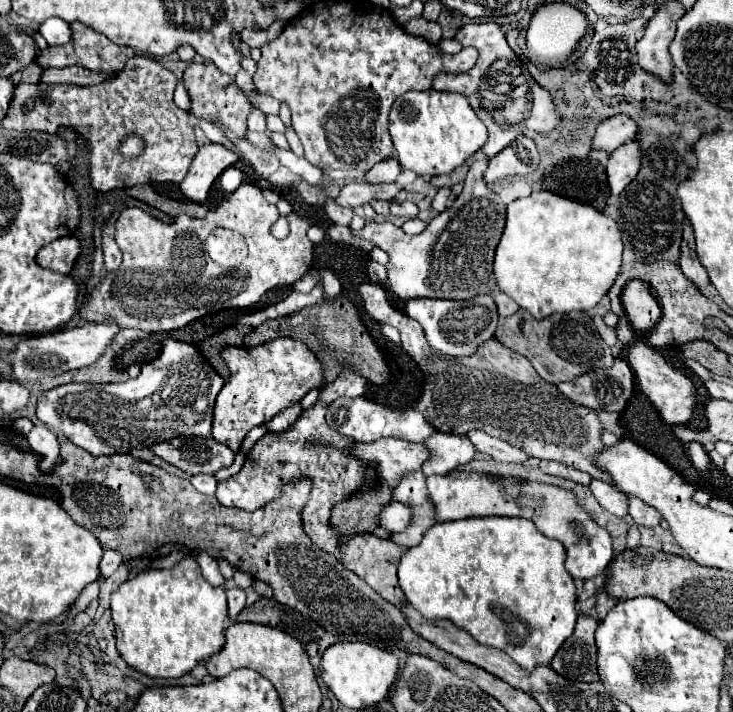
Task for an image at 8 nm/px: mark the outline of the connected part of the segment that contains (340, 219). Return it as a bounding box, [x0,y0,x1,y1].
[325,199,353,225]

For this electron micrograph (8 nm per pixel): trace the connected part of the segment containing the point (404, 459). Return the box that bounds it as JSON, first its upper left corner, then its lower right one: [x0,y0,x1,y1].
[353,439,431,487]

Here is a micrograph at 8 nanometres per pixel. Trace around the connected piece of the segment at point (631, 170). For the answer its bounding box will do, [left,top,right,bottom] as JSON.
[607,141,643,197]

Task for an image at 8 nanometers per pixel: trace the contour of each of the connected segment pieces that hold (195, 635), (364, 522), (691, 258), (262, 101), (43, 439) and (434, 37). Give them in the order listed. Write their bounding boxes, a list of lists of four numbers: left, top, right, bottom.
[[111,555,227,677],[331,487,393,539],[679,225,709,287],[253,95,279,115],[27,425,61,471],[403,17,441,45]]

